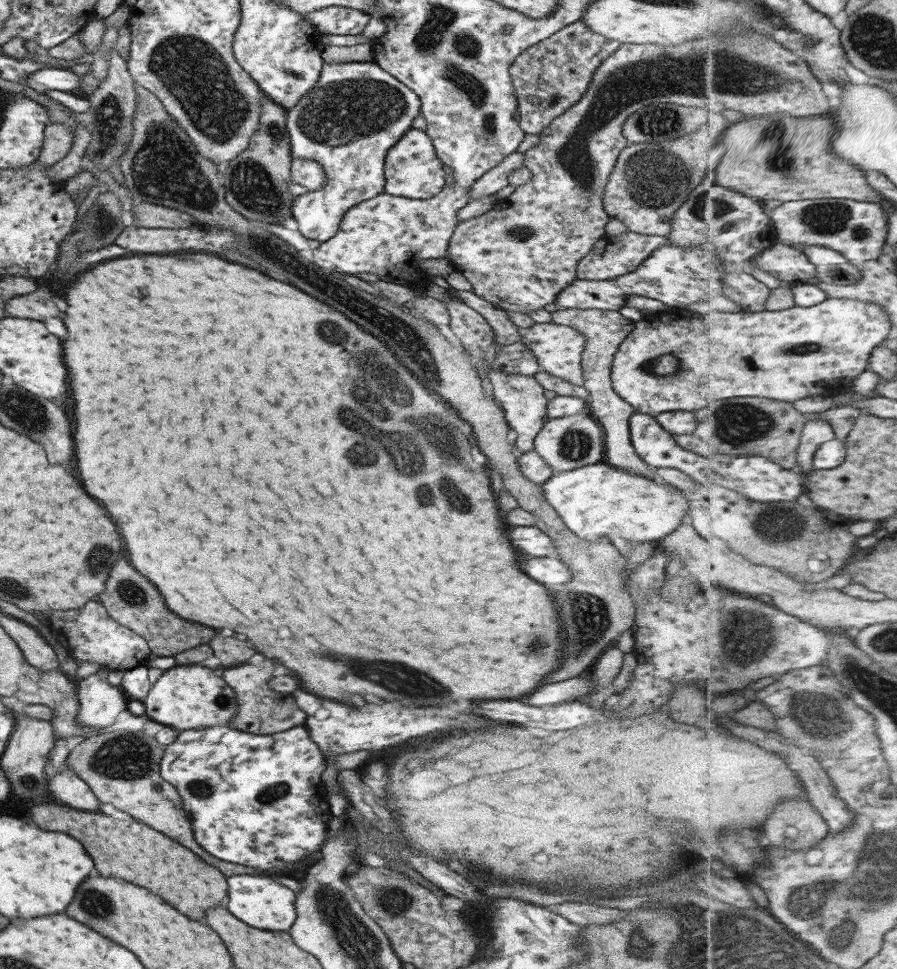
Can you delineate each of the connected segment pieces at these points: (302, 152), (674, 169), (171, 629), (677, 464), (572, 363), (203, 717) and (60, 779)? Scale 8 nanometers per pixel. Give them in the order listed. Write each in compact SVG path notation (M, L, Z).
M376 62L324 63L317 83L303 96L298 104L287 109L287 129L294 159L312 159L324 169L327 181L316 191L295 197L293 218L302 236L318 240L330 240L339 232L343 214L359 202L374 198L385 192L384 165L389 148L412 127L412 121L421 114L421 100L405 84L396 80Z
M708 124L702 130L682 135L677 139L666 139L657 144L629 143L618 155L615 167L610 173L603 194L603 207L611 218L624 222L629 231L648 236L669 236L674 213L690 196L692 189L698 186L706 176L711 176L714 161L722 148L723 130Z
M118 560L112 570L110 570L110 578L106 582L106 592L98 596L100 603L108 611L108 614L122 626L128 627L130 630L137 632L150 647L150 650L157 657L175 656L179 652L184 652L210 642L216 636L216 630L202 626L200 624L200 634L198 634L198 624L196 622L186 622L178 616L174 616L160 592L154 588L154 584L150 584L142 574L138 574L126 560Z
M634 412L629 420L631 443L634 450L644 459L646 464L656 468L676 468L688 476L690 483L720 484L744 494L750 500L758 502L794 502L805 494L804 474L800 470L787 469L771 457L762 456L722 456L718 458L702 458L694 451L680 448L675 435L661 427L653 415Z
M534 323L522 329L521 343L534 353L541 370L578 387L584 382L581 362L585 342L586 337L581 332L560 324Z
M197 664L176 665L165 670L142 701L150 720L178 731L228 725L239 707L235 690L228 686L221 673Z
M65 768L54 776L48 776L49 790L64 804L88 812L102 812L93 790L71 768Z

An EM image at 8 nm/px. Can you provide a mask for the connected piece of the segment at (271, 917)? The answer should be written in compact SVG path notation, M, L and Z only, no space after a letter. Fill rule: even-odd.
M232 876L228 880L228 910L242 922L260 930L288 931L296 920L296 894L266 876Z

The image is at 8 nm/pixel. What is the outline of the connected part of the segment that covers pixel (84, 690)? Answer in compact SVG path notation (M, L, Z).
M93 673L78 684L80 708L77 721L80 726L93 728L93 733L109 730L116 716L127 709L128 696L121 687L115 687Z

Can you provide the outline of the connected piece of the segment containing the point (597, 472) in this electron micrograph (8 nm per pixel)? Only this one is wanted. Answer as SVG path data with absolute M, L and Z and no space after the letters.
M606 462L588 464L568 470L557 472L547 481L541 484L543 495L550 506L558 513L568 531L572 531L578 538L587 542L596 542L600 539L608 539L624 558L630 558L636 543L656 542L662 536L674 532L681 522L687 522L684 516L688 512L688 500L682 496L684 491L676 492L674 488L662 486L664 482L656 482L656 479L638 476L630 472L620 470Z

